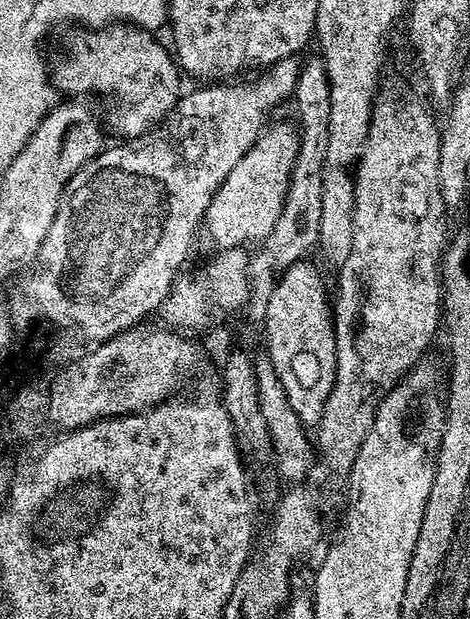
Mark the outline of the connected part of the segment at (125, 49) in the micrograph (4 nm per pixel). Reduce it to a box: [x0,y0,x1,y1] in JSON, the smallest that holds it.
[52,22,180,140]

